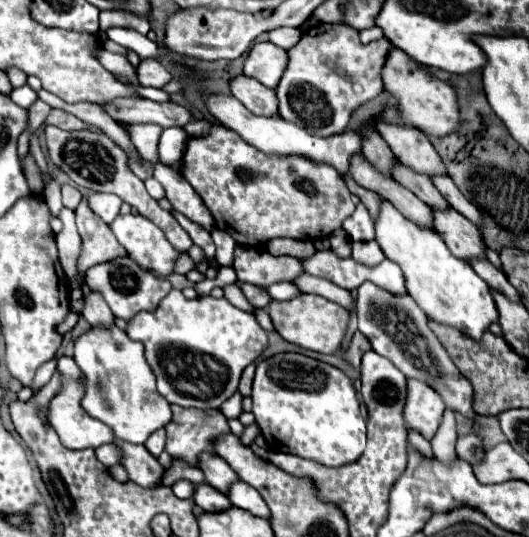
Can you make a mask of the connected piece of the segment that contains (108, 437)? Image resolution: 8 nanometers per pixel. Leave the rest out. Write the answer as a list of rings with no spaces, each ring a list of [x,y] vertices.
[[[66,355],[60,357],[58,371],[64,375],[64,387],[50,403],[48,421],[56,429],[62,445],[66,445],[68,449],[84,449],[84,447],[96,449],[104,443],[114,443],[114,431],[110,431],[110,427],[106,427],[106,423],[98,423],[98,419],[90,419],[90,415],[86,415],[86,411],[82,411],[80,401],[82,401],[84,383],[82,383],[82,373],[78,371],[78,365],[74,363],[74,359],[66,357]]]

